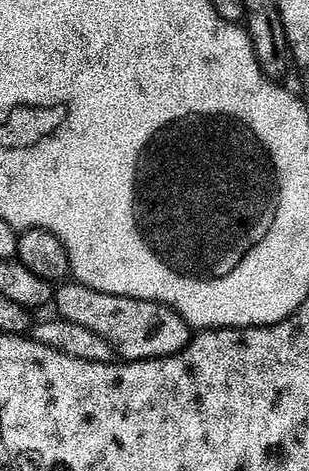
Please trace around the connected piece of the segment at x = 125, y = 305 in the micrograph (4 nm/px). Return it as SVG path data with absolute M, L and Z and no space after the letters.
M63 282L55 288L53 308L56 308L58 319L77 322L77 326L85 326L85 330L93 330L93 334L101 334L105 342L115 348L116 353L124 361L133 360L163 360L166 356L175 356L184 352L193 339L193 329L181 318L179 312L173 311L167 304L158 304L148 300L138 300L128 296L101 294L89 286L78 282Z

